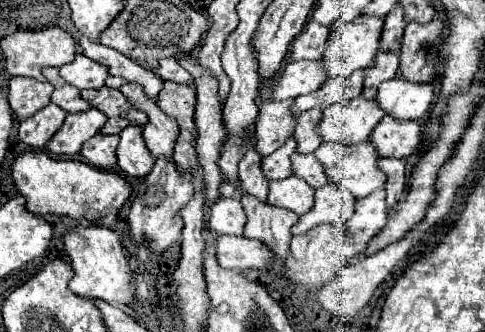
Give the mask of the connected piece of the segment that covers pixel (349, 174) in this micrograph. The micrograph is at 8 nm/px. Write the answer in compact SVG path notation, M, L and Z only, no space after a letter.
M370 141L364 143L356 143L356 145L342 145L342 143L322 143L316 151L314 157L318 159L318 163L324 167L326 175L330 181L334 181L336 185L352 191L352 195L356 199L362 199L378 189L384 187L384 173L378 169L376 161L376 149L372 147Z

